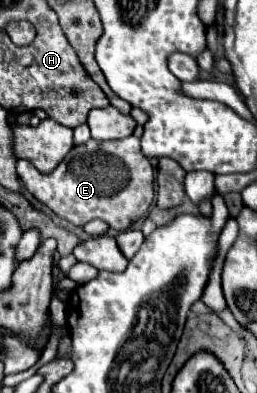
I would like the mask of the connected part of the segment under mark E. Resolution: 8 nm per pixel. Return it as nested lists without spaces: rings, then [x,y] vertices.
[[[129,136],[125,140],[93,140],[75,144],[73,150],[57,164],[49,174],[39,172],[31,162],[17,162],[17,176],[39,202],[51,208],[57,216],[75,226],[99,218],[113,230],[127,230],[131,222],[145,216],[153,202],[153,168],[143,156],[139,138]]]

